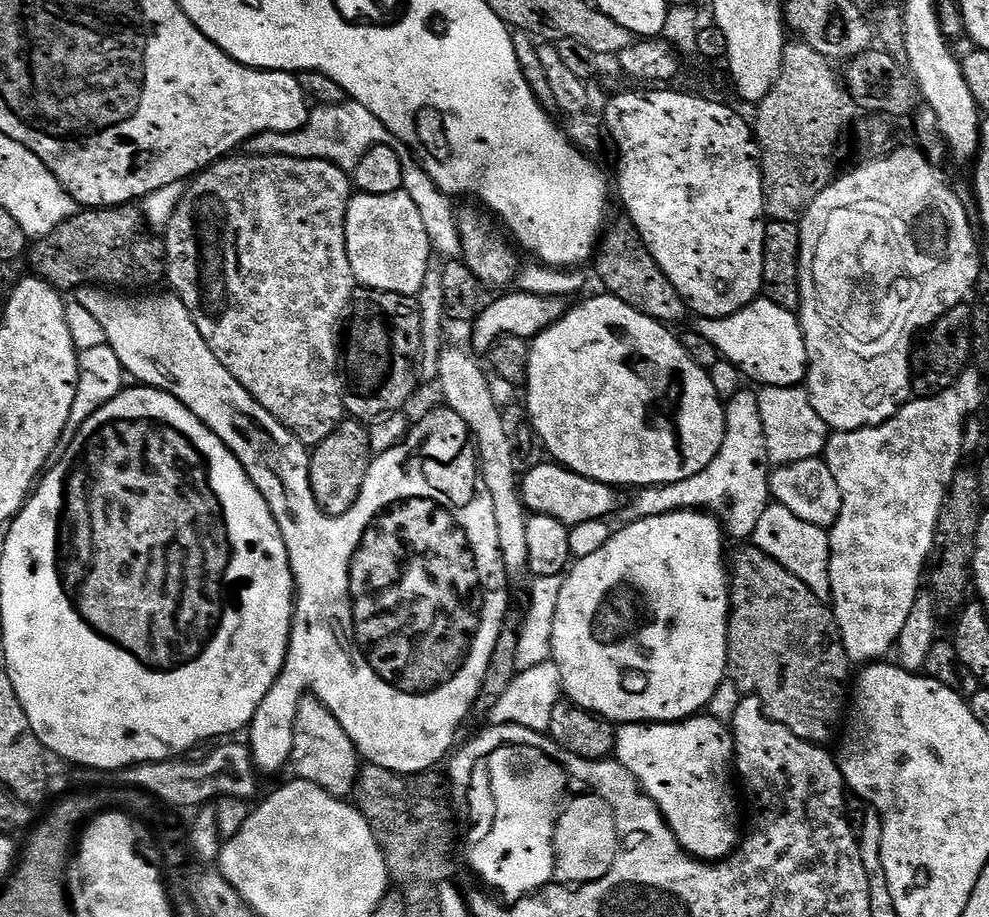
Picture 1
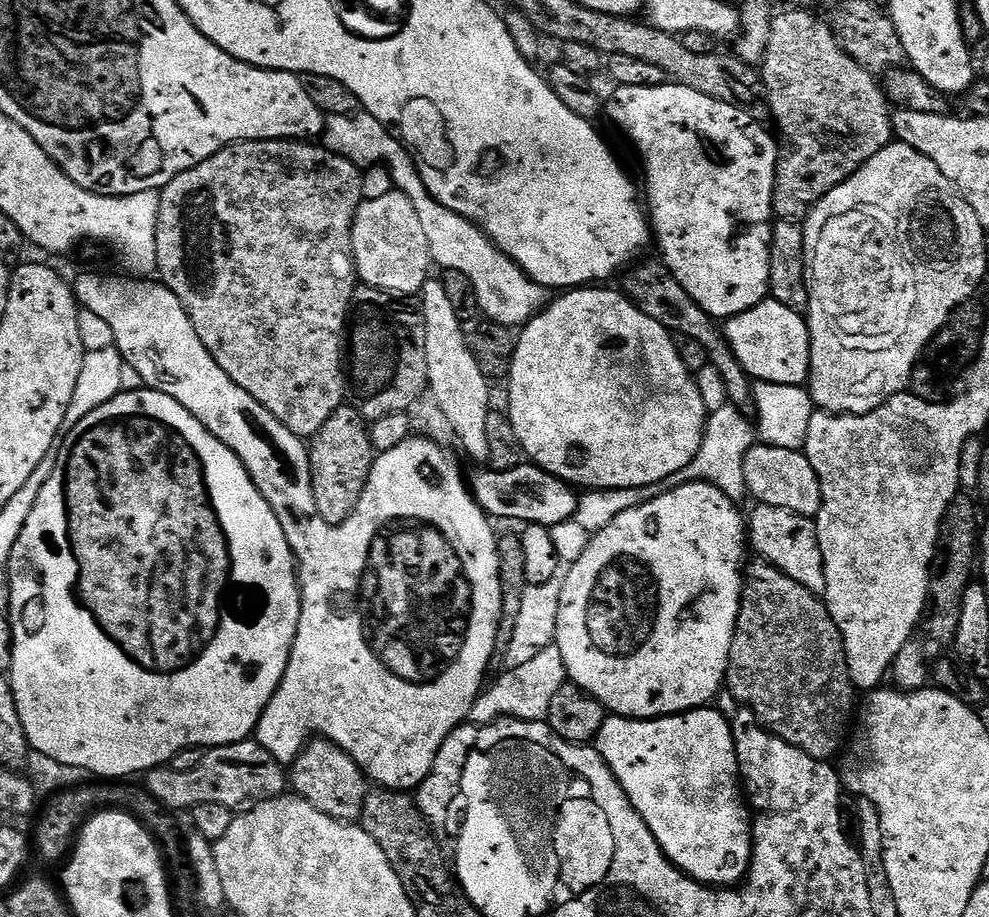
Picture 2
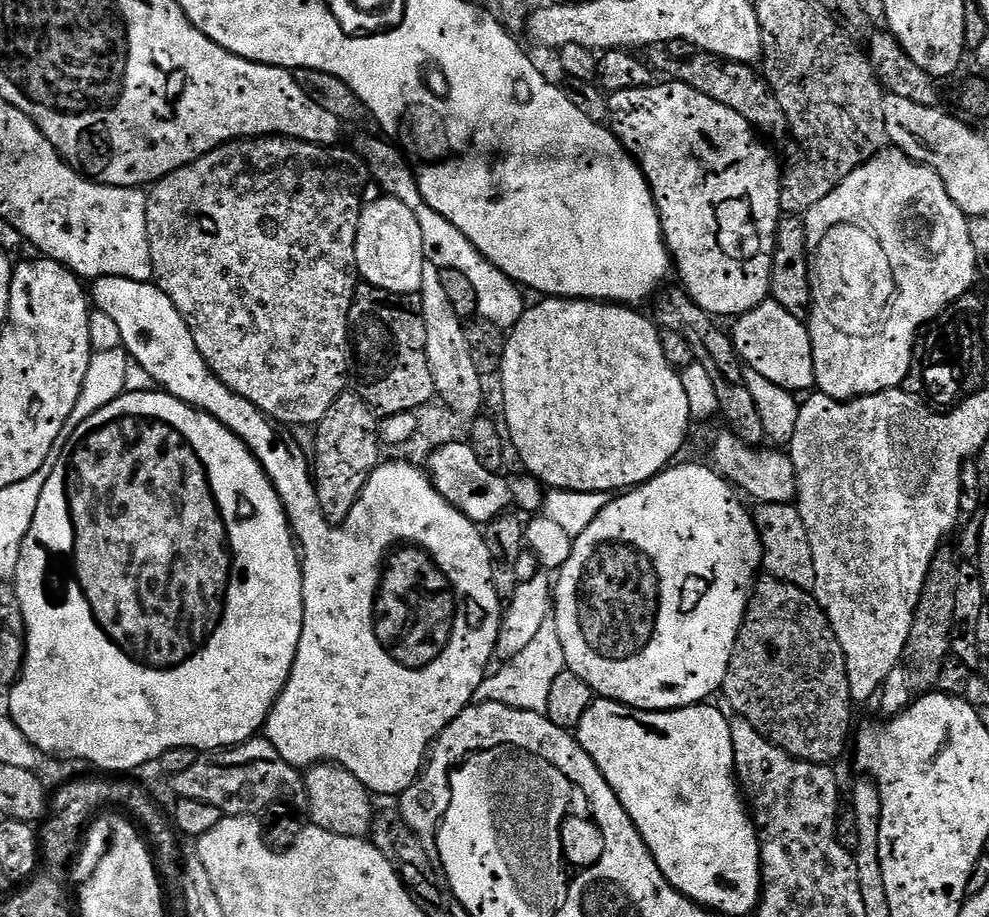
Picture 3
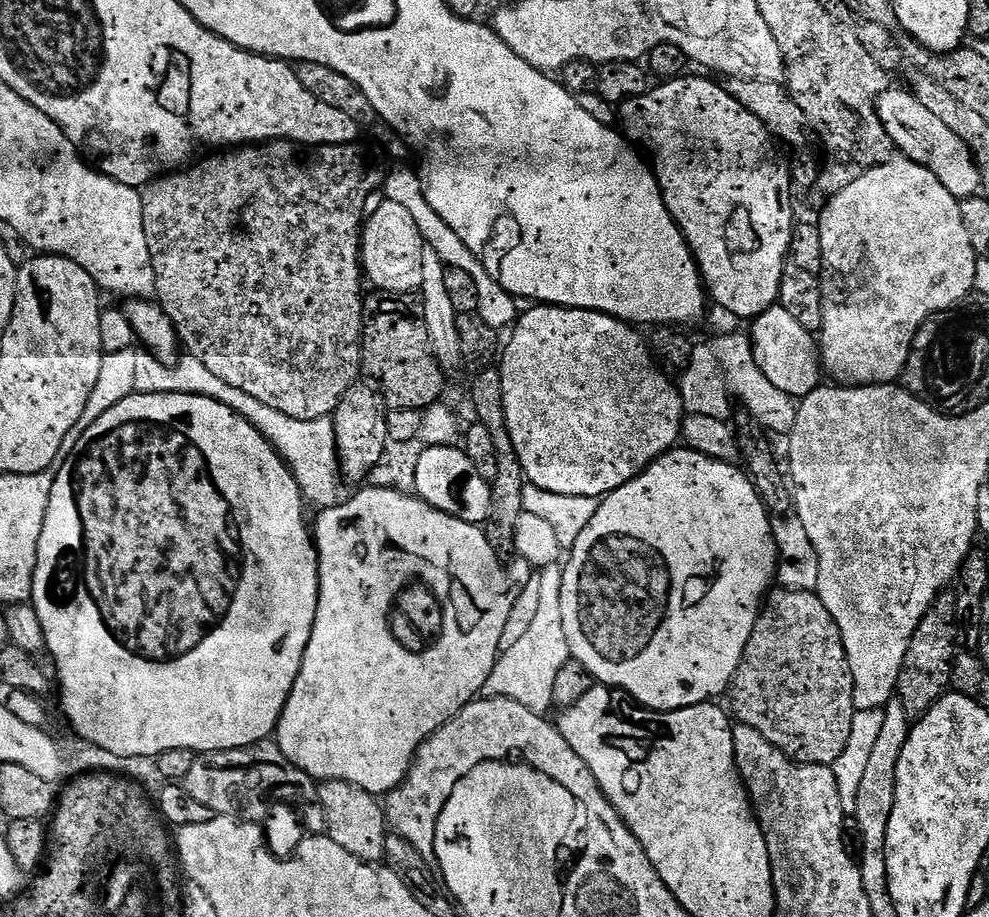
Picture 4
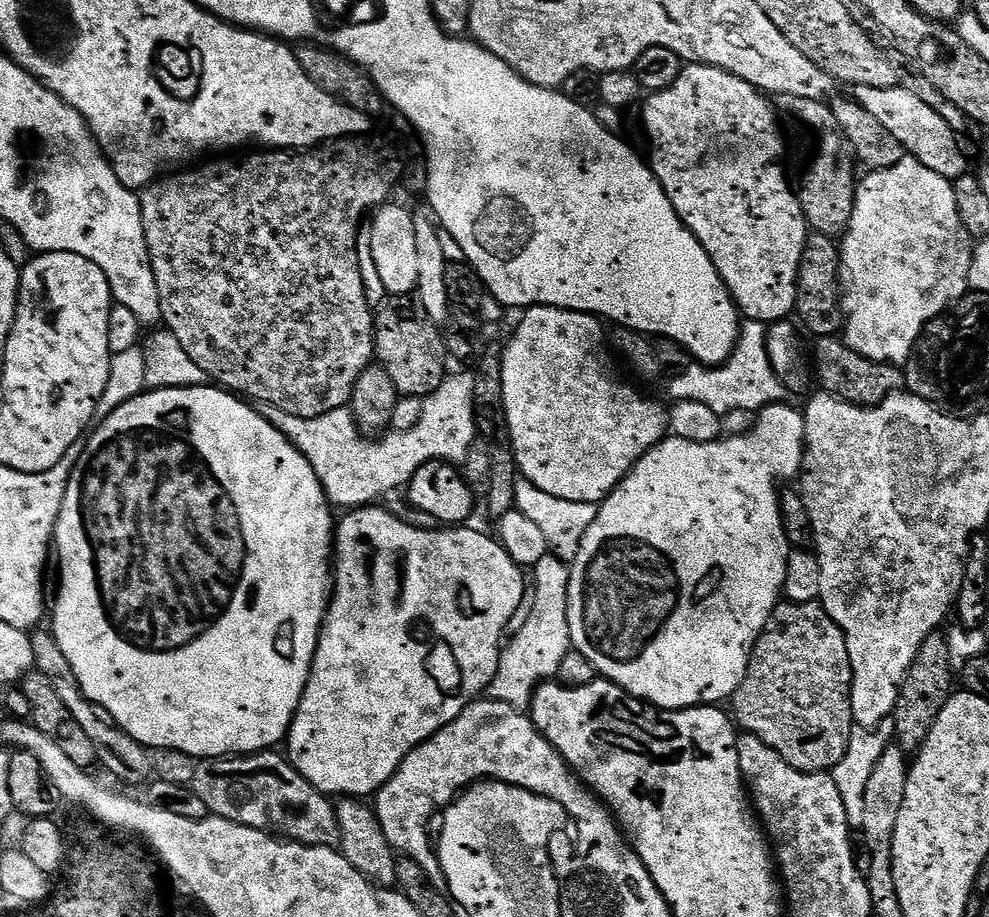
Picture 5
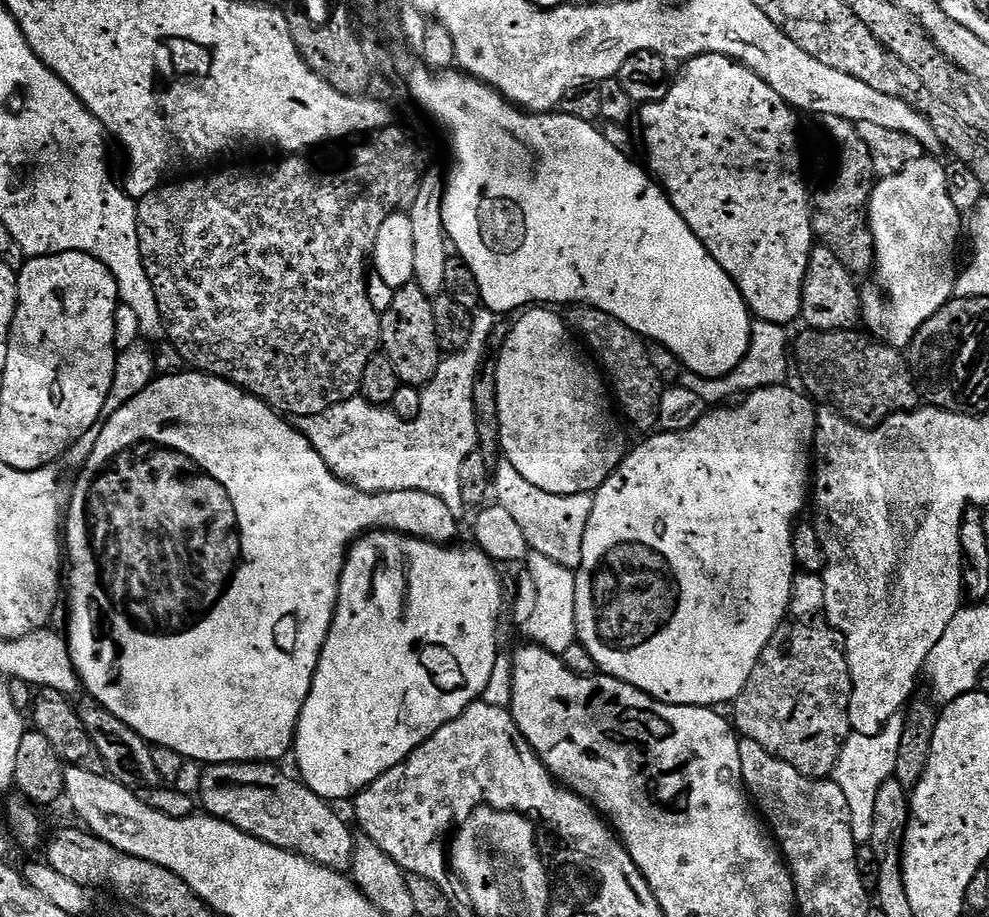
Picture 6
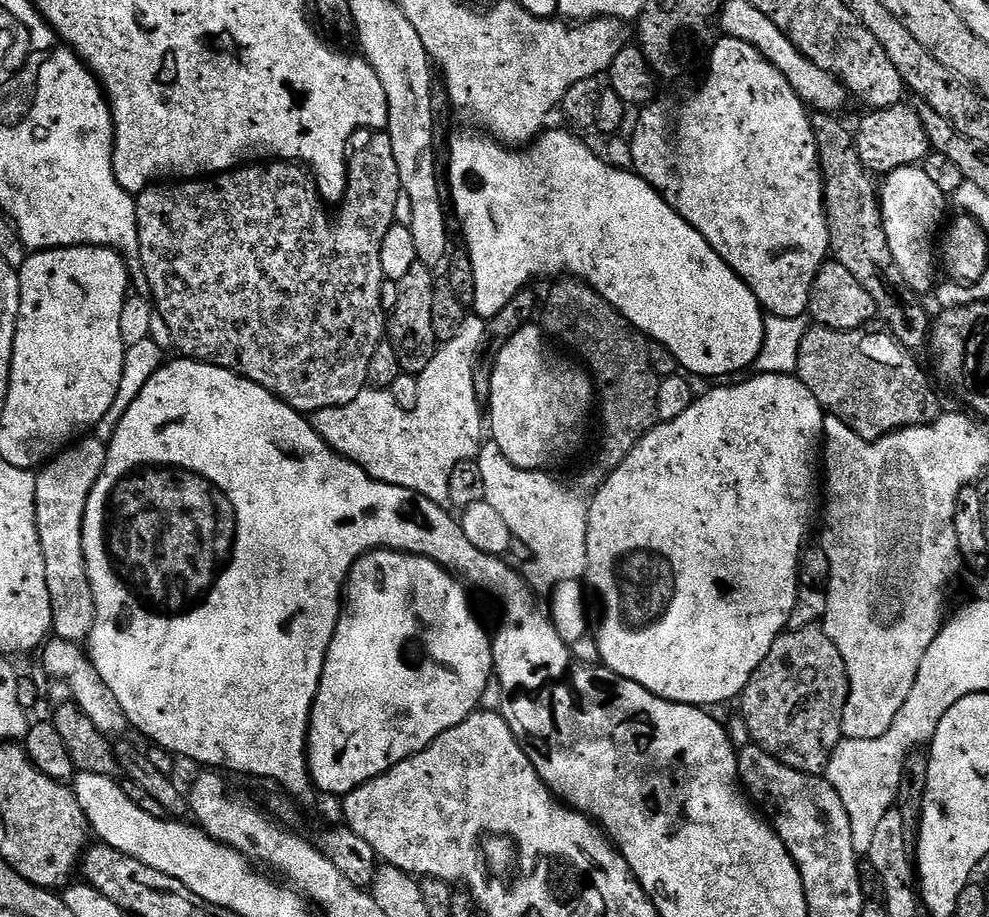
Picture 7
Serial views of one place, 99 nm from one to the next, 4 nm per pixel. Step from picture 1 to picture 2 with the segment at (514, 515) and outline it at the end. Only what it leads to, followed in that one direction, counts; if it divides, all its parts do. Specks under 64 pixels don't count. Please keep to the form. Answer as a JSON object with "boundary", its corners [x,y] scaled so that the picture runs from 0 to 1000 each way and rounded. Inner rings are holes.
{"boundary":[[[434,304],[427,315],[427,335],[431,351],[431,399],[435,432],[441,435],[447,453],[461,470],[467,487],[477,502],[492,503],[495,497],[495,478],[491,473],[491,458],[497,432],[493,429],[495,415],[487,408],[475,371],[469,368],[470,354],[459,342],[459,334],[444,304]]]}

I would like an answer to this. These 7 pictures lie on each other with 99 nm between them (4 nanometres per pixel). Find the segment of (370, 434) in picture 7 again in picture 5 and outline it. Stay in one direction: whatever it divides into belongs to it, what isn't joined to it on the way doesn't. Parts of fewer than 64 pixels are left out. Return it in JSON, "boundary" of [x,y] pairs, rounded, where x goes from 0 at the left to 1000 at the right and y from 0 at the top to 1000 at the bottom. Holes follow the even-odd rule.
{"boundary":[[[476,405],[465,406],[462,410],[454,409],[429,436],[427,457],[419,469],[410,471],[393,470],[383,478],[373,478],[360,462],[355,444],[334,447],[334,451],[326,451],[322,456],[301,456],[297,451],[289,451],[289,447],[281,447],[281,443],[262,442],[262,449],[273,465],[277,465],[302,493],[309,504],[317,508],[317,517],[322,517],[322,526],[330,539],[333,551],[341,555],[359,556],[381,549],[383,541],[396,537],[399,532],[407,533],[416,525],[417,518],[427,508],[448,504],[458,508],[468,507],[475,486],[483,479],[481,457],[477,450],[477,431],[479,430],[479,409]]]}

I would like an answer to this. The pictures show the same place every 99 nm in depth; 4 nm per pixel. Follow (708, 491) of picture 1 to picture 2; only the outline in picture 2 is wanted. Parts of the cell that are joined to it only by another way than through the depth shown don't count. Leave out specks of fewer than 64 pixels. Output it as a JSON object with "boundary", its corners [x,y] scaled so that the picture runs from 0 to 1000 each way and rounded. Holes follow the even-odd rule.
{"boundary":[[[729,439],[729,445],[721,444],[716,455],[716,463],[712,467],[710,486],[704,498],[686,517],[666,528],[655,528],[651,532],[612,532],[610,534],[595,534],[589,538],[588,549],[583,553],[580,566],[584,574],[589,574],[596,582],[602,582],[617,574],[625,561],[633,561],[633,556],[641,556],[677,534],[691,528],[700,528],[704,523],[711,523],[713,528],[721,528],[730,539],[745,547],[753,544],[756,531],[752,505],[754,495],[766,482],[766,467],[752,450],[747,449],[741,441]]]}

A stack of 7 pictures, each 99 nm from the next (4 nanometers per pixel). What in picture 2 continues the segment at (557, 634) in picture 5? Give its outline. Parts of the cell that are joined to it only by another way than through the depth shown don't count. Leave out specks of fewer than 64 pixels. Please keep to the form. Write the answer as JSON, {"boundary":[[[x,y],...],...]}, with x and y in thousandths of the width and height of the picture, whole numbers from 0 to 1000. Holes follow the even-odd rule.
{"boundary":[[[556,706],[548,709],[548,713],[543,713],[537,722],[532,722],[529,726],[516,728],[507,732],[507,737],[502,743],[494,745],[481,760],[479,770],[473,775],[473,785],[479,790],[497,790],[502,785],[548,785],[553,786],[554,775],[556,774],[556,764],[560,762],[560,756],[563,755],[574,742],[574,732],[568,722],[568,713],[562,706]]]}

